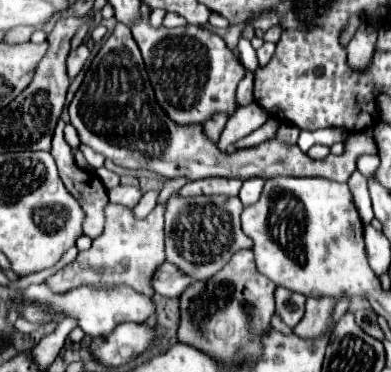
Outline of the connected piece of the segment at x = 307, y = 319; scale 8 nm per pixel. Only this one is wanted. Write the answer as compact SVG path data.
M310 297L306 301L306 313L302 321L294 327L294 333L302 339L318 339L320 335L330 331L332 325L332 311L334 311L334 299L332 297Z

